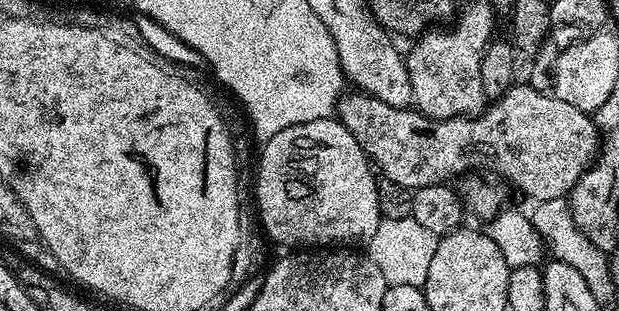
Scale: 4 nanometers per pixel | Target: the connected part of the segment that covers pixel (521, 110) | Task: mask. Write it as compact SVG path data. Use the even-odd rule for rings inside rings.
M514 83L495 103L472 117L424 117L416 108L391 107L371 96L367 103L357 99L357 111L361 119L367 119L365 156L377 153L374 166L389 159L391 175L385 177L411 190L484 171L510 181L534 202L568 198L599 152L599 130L590 114L563 103L552 92L540 93L528 83Z

